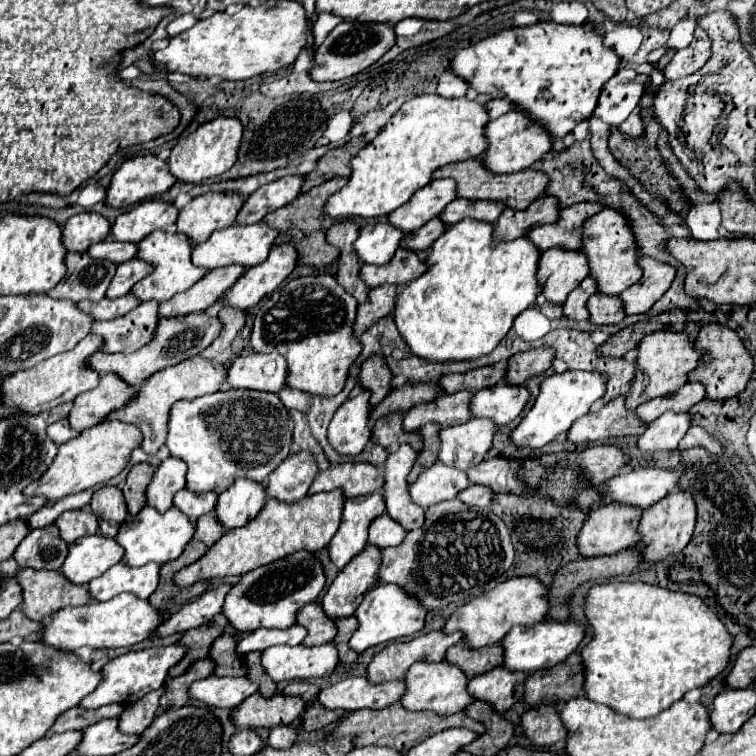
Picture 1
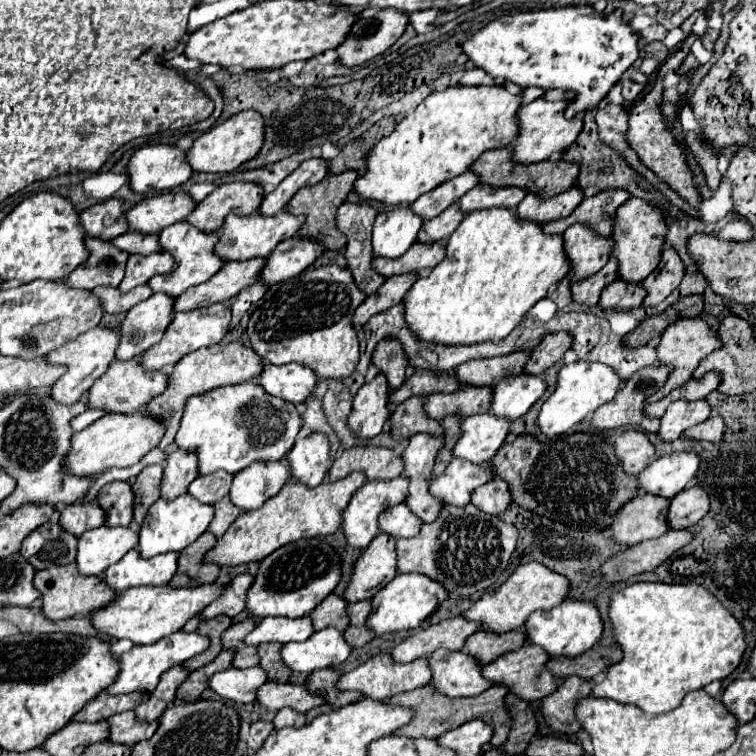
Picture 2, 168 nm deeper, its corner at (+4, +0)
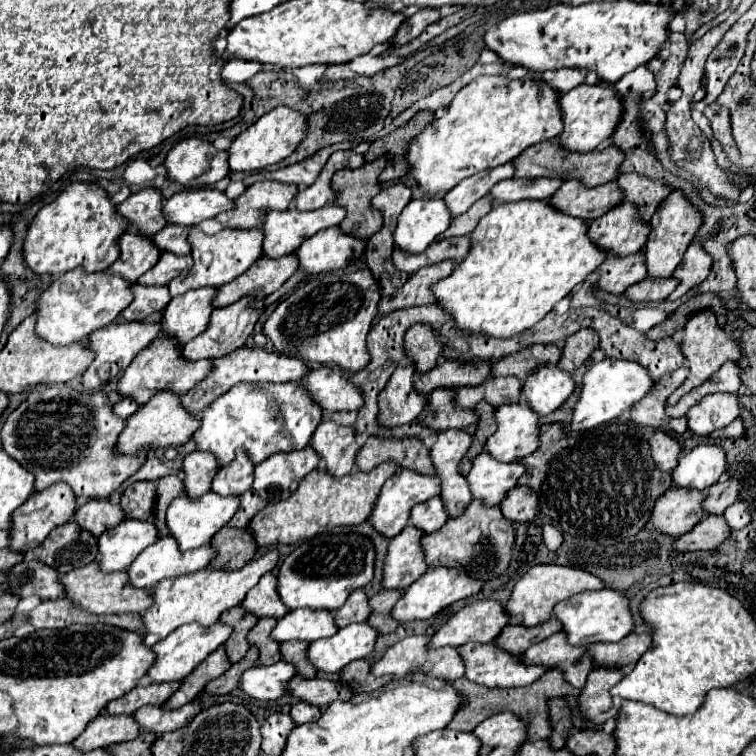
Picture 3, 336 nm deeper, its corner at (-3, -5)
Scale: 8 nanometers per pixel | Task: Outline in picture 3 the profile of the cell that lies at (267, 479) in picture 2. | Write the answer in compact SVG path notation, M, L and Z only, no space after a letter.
M305 446L303 450L287 452L287 454L271 454L271 458L267 458L267 462L261 462L261 464L255 466L255 482L253 482L253 488L267 502L287 500L291 496L289 486L293 482L293 474L299 474L299 482L301 482L317 466L319 466L319 454L311 446Z

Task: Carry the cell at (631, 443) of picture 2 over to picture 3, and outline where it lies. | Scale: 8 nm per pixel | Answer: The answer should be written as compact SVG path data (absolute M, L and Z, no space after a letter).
M657 432L649 440L649 444L651 444L653 458L655 458L655 464L659 466L659 470L671 472L677 466L677 460L679 460L679 454L681 454L679 442L673 436L669 436L667 432Z

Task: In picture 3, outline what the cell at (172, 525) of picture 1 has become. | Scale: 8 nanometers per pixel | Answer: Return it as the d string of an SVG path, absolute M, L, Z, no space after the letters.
M207 492L199 498L189 498L187 494L175 498L167 510L167 526L171 536L177 538L181 550L199 548L211 542L211 538L233 518L239 510L239 496L221 496L217 492Z

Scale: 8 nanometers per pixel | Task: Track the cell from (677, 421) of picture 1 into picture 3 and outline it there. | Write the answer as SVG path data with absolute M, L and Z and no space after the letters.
M709 394L695 408L687 412L689 430L699 436L707 436L713 430L725 428L735 418L741 416L741 406L737 394Z

